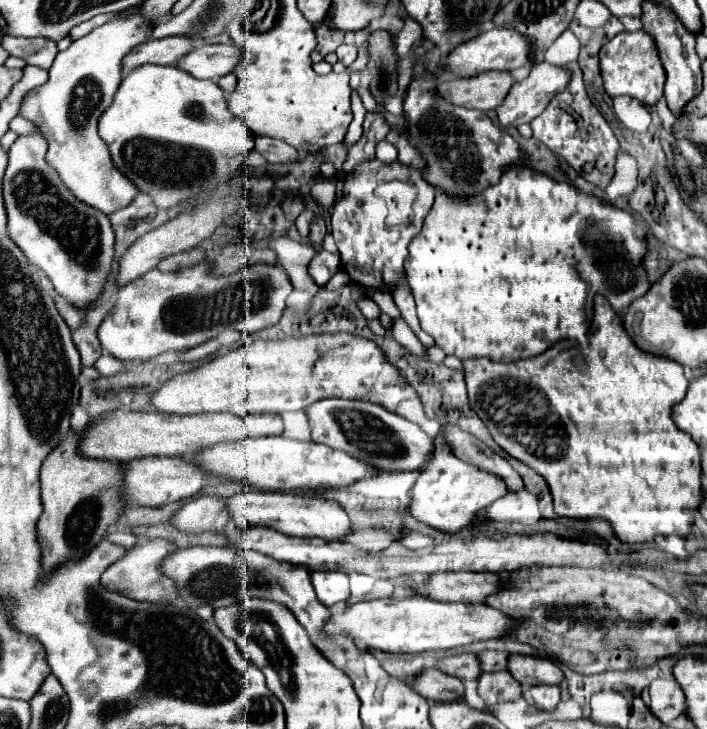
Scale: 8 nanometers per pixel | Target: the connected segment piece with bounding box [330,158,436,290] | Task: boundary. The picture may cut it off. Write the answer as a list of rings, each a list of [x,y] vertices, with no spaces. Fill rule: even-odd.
[[[378,158],[364,160],[350,174],[344,174],[342,198],[334,204],[330,226],[340,252],[342,268],[350,274],[350,278],[358,286],[364,286],[368,290],[380,290],[380,288],[390,290],[392,284],[396,284],[396,280],[404,278],[404,260],[408,256],[408,244],[412,236],[420,232],[422,222],[432,208],[434,192],[436,190],[424,180],[420,170],[414,170],[412,166],[404,166],[398,160],[390,164],[384,164]],[[392,170],[394,174],[406,174],[406,178],[400,178],[400,180],[414,184],[418,190],[416,200],[412,204],[414,216],[408,224],[388,226],[384,222],[384,216],[380,216],[378,198],[374,198],[374,190],[378,188],[378,184],[382,184],[382,174],[392,174]]]

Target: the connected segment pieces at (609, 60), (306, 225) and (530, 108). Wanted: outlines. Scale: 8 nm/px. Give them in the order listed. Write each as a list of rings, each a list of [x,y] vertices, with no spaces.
[[[642,30],[622,32],[606,42],[600,50],[600,72],[610,98],[630,96],[646,106],[654,106],[664,96],[664,68],[660,68],[656,52],[652,52],[652,36],[646,36]]]
[[[304,210],[298,218],[296,218],[296,228],[300,232],[300,236],[308,236],[308,230],[310,230],[310,222],[314,218],[314,212],[312,210]]]
[[[538,62],[532,66],[530,74],[526,80],[522,82],[516,82],[510,90],[510,94],[506,96],[504,104],[500,108],[496,108],[498,112],[498,118],[500,118],[500,124],[504,128],[512,128],[512,126],[520,126],[524,122],[532,122],[536,116],[540,116],[544,112],[544,108],[548,106],[548,102],[564,92],[564,88],[568,86],[570,82],[570,76],[572,72],[568,72],[568,68],[562,68],[562,66],[554,66],[554,64],[548,64],[548,62]]]

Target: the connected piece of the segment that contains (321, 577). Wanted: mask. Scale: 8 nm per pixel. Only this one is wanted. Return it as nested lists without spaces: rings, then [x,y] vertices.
[[[310,572],[312,586],[318,594],[318,600],[324,606],[332,606],[336,602],[348,600],[350,588],[348,588],[348,576],[342,572]]]

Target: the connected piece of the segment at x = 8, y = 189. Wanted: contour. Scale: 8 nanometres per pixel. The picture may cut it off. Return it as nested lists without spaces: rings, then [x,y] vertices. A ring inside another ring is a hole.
[[[40,130],[20,136],[8,150],[10,162],[4,176],[8,234],[24,250],[24,256],[48,274],[56,292],[84,310],[104,292],[114,260],[116,236],[106,214],[76,200],[64,188],[46,162],[46,150],[48,144]]]

